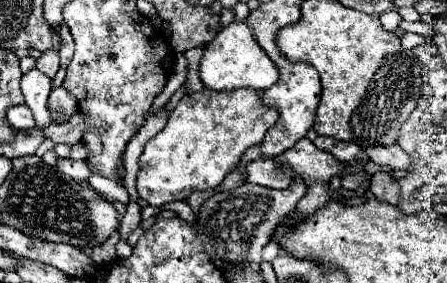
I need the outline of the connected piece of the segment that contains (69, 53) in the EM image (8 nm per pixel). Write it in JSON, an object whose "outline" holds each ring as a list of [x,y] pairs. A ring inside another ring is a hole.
{"outline":[[[65,23],[59,29],[61,39],[65,41],[65,45],[59,49],[59,57],[61,57],[61,67],[67,67],[69,61],[73,59],[73,37],[69,35],[69,27],[65,27]]]}

